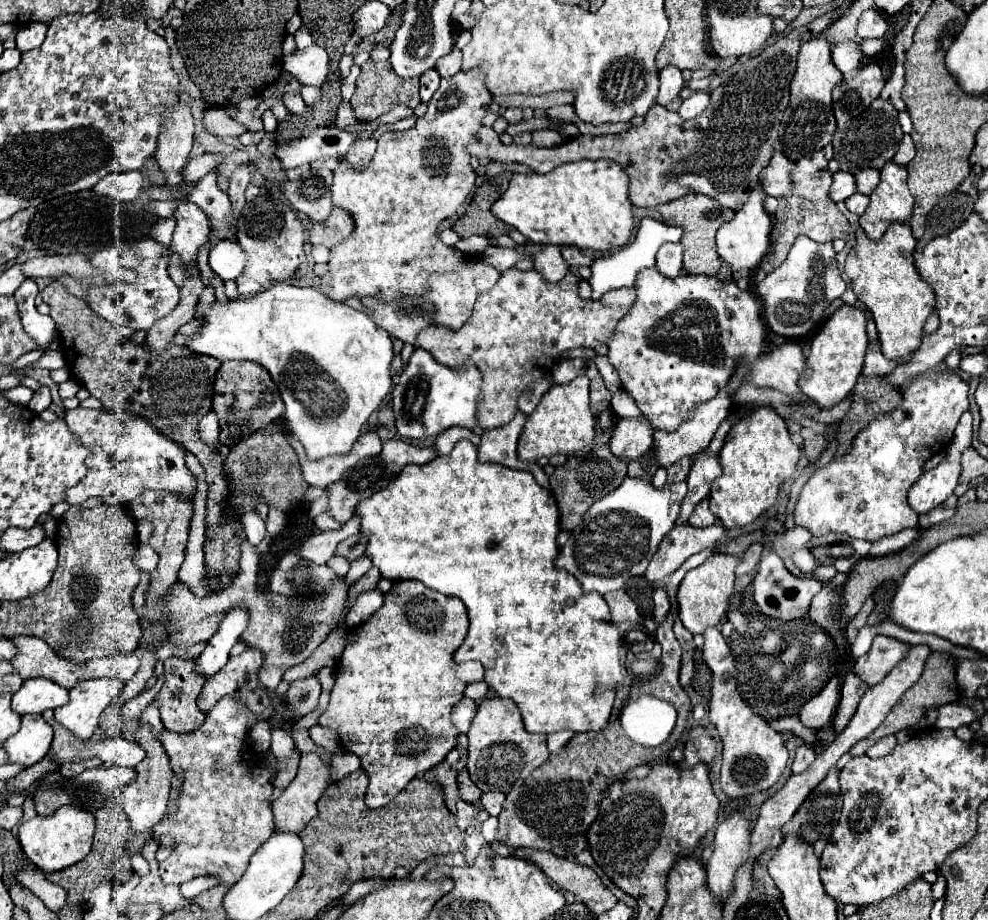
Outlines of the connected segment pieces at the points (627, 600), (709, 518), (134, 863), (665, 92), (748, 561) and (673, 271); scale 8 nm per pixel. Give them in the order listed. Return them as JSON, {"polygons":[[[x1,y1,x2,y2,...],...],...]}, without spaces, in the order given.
{"polygons":[[[619,589,619,591,611,591,603,595,607,599,607,605,611,607,611,621,619,623,619,621,639,621,639,611,631,597]],[[703,499,703,501,693,509,693,515,689,517,689,521,695,521,693,525,697,525,697,527,709,527,709,525,713,525,713,523,717,521,717,517,709,511,709,501,707,501,707,499]],[[131,853,129,859,131,859,131,867,133,867,133,871,135,871,137,875,145,877,145,875,149,873,149,863,147,863,147,859,145,859,141,853]],[[671,65,661,69,659,79,661,79,661,87,659,87,659,95,657,95,655,101,659,105,667,105,667,103,671,103,679,95,679,91,683,89,685,81,681,77,681,71,677,67,671,67]],[[753,543,745,553,743,553,743,559,737,567,737,575,747,575,747,573,753,573,757,569,757,563,759,563,759,557,761,557,761,543]],[[665,243,657,253,657,269,665,277,677,277,681,273,683,247,681,243]]]}

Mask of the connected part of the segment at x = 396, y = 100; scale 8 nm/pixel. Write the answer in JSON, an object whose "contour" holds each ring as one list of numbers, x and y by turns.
{"contour":[[365,61,361,65,361,75,355,83,355,93,351,97,351,107,353,113,359,121,369,121,369,119,377,119,379,115,391,111,395,105,407,105,411,109,415,109,421,99,419,99,419,79,401,79,399,75,395,75,393,67,389,67,389,61]]}

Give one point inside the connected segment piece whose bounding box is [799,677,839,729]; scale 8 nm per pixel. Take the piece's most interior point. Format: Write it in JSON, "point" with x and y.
{"point":[819,711]}

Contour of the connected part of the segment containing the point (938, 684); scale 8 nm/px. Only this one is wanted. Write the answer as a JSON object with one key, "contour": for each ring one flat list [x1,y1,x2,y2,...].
{"contour":[[931,653,927,663,925,663,925,669,923,669,923,675,921,679,909,689,905,691,905,695,897,701,897,705,893,707,893,711,885,717,885,723,881,723,881,727,877,727,877,731,873,731,869,737,861,739,853,749,851,749,851,755,853,757,861,757,867,753,869,747,873,747,881,737,887,737,887,735,895,735,897,731,901,729,913,729,917,727,921,715,925,715,927,709,931,707,941,707,945,703,950,703,958,700,959,692,957,691,957,683,955,683,955,671,953,671,953,657,947,655,947,653]]}

